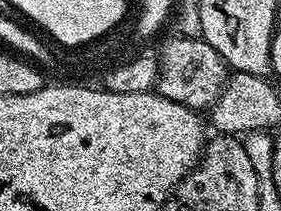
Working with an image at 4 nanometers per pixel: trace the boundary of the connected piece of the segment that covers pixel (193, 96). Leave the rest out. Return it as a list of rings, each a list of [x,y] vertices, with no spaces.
[[[202,37],[178,38],[169,40],[163,47],[157,91],[169,101],[177,101],[201,113],[210,108],[217,97],[221,97],[224,87],[227,86],[229,68],[217,50]]]

